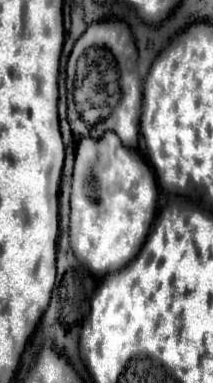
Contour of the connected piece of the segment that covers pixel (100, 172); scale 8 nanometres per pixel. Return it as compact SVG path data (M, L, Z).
M106 131L90 147L98 149L96 161L88 165L76 161L78 165L74 167L70 247L76 259L88 267L92 275L108 275L130 263L142 249L156 216L157 184L144 159L136 151L122 147L112 131Z

